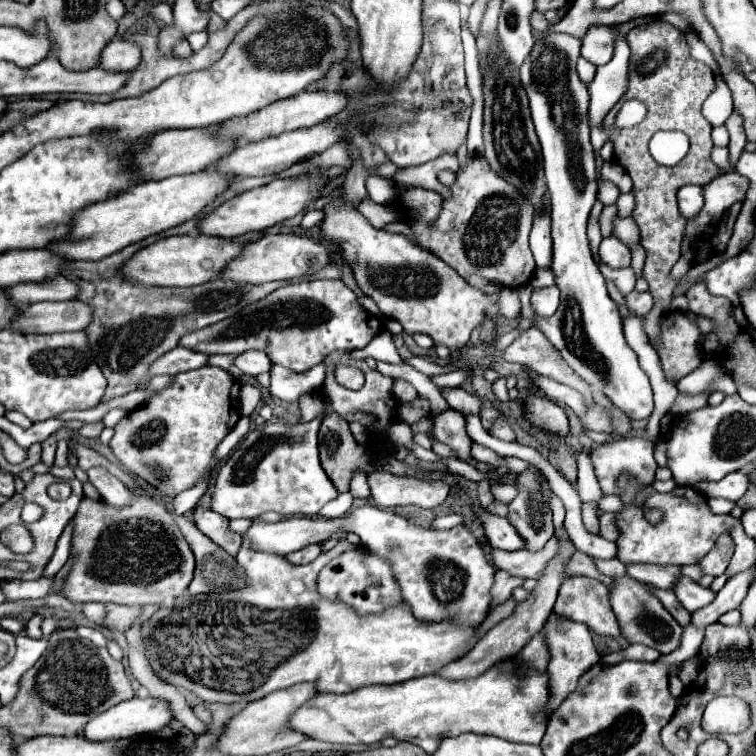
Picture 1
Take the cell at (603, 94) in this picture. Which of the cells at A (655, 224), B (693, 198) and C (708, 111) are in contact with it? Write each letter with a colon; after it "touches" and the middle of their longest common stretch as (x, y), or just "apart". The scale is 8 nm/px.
A: touches (627, 77)
B: apart
C: apart

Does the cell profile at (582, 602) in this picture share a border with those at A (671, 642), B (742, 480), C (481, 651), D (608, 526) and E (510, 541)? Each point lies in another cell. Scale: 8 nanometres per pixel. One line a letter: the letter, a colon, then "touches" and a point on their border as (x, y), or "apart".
A: touches (614, 613)
B: apart
C: touches (557, 596)
D: apart
E: apart

